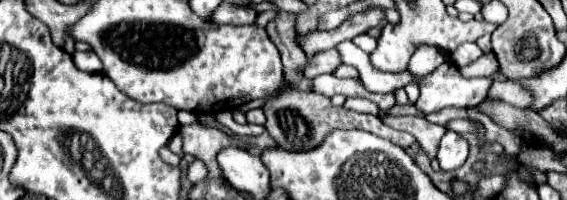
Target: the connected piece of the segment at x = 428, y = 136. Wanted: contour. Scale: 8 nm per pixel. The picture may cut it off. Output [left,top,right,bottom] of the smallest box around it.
[380,115,446,159]

